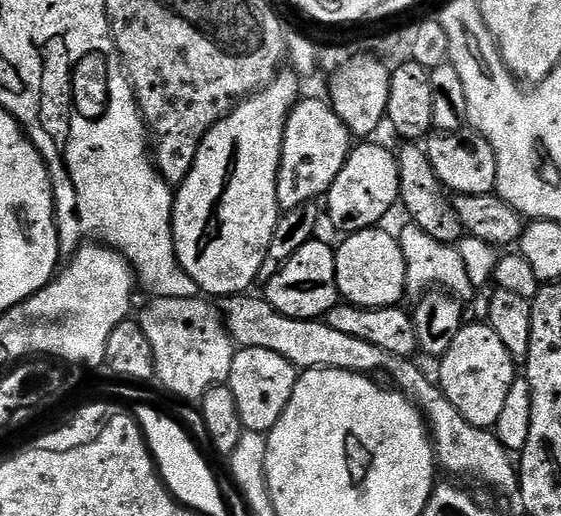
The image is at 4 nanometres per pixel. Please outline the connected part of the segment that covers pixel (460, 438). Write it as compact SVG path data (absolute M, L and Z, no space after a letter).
M248 292L235 293L231 297L220 298L219 301L219 308L222 317L225 318L225 324L228 325L234 342L240 348L275 351L275 355L283 355L283 359L287 359L301 371L307 369L346 369L352 373L373 375L376 374L376 369L382 369L383 372L390 373L394 381L392 381L392 384L421 410L433 438L433 452L437 458L437 464L444 472L446 469L447 472L458 473L461 477L478 477L479 480L486 481L491 488L498 489L501 493L509 493L512 489L514 492L518 488L518 466L515 464L509 450L503 447L503 443L499 443L496 432L480 429L471 423L467 423L467 419L463 419L463 415L459 415L459 411L451 403L451 399L447 399L447 395L441 389L440 384L434 378L432 381L416 365L416 360L407 357L396 357L387 351L383 351L383 347L375 347L375 343L366 343L364 339L355 339L355 335L346 335L344 331L335 331L335 327L331 327L324 319L316 321L291 319L287 315L275 311L275 307L271 307L271 303L267 303L264 296L249 296L253 295Z

